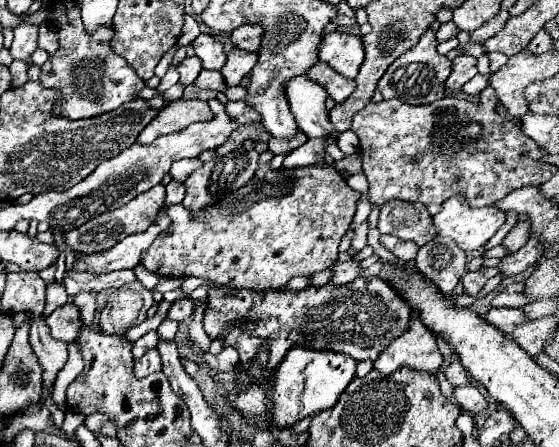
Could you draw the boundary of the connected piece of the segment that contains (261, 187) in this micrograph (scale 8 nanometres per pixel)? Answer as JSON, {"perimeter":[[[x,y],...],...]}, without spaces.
{"perimeter":[[[270,150],[262,152],[254,178],[208,210],[192,212],[182,204],[162,206],[160,212],[166,212],[172,224],[158,234],[148,252],[142,253],[141,263],[158,276],[196,276],[228,288],[244,288],[254,292],[280,290],[294,276],[312,276],[330,268],[338,258],[340,238],[346,234],[356,214],[360,192],[352,190],[346,184],[346,178],[332,164],[272,170],[272,158],[274,154]]]}

